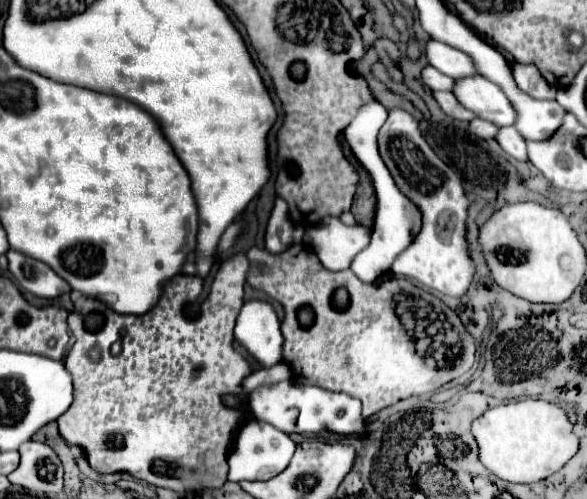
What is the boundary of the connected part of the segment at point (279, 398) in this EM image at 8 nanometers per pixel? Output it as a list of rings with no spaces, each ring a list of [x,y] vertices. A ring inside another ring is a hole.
[[[277,383],[271,387],[261,387],[251,393],[253,417],[265,421],[283,433],[317,433],[321,429],[339,435],[363,435],[367,421],[361,415],[361,401],[347,393],[333,393],[319,387],[297,387],[293,383]]]

